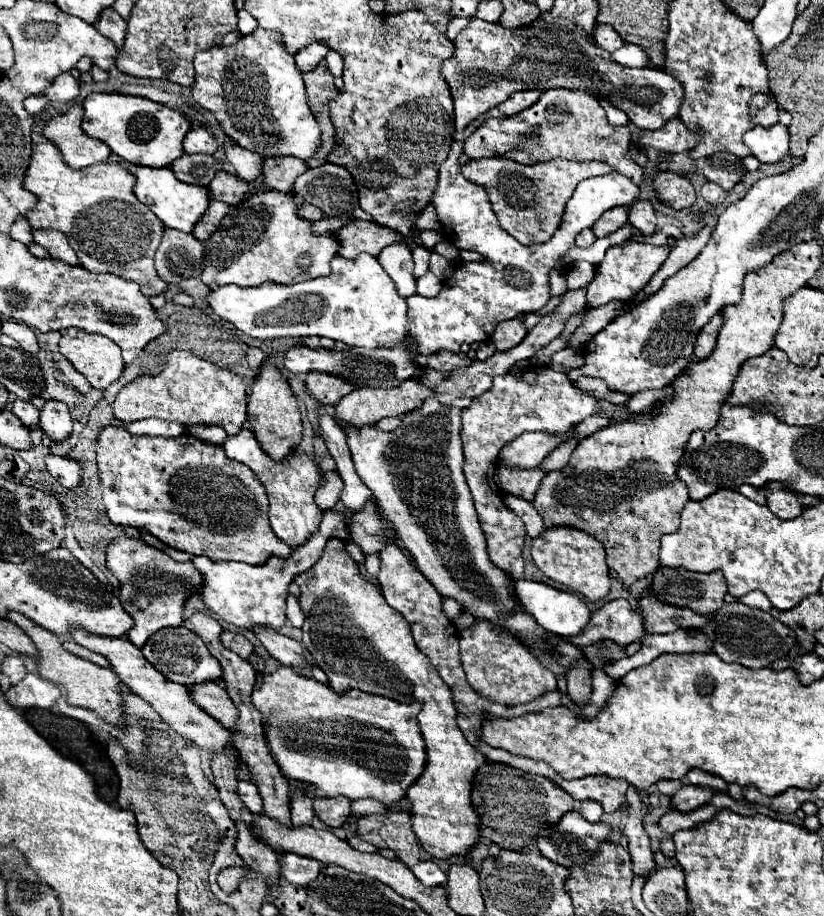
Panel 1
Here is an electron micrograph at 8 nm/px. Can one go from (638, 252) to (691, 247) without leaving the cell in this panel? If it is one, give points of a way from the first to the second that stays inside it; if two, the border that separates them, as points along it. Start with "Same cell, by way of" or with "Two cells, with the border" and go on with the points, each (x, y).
Two cells, with the border (633, 300), (634, 296), (651, 281), (659, 267), (663, 265), (669, 253), (671, 253), (671, 249), (676, 245), (676, 239)

